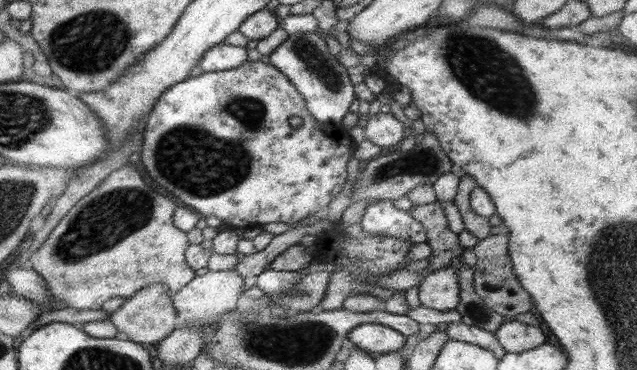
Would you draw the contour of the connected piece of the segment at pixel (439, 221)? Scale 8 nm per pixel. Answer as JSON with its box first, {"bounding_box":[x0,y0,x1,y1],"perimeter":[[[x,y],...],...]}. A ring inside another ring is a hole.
{"bounding_box":[407,202,463,272],"perimeter":[[[440,202],[413,205],[407,213],[425,228],[425,243],[431,248],[427,272],[449,268],[451,261],[460,257],[463,248],[458,243],[458,235],[449,230]]]}

